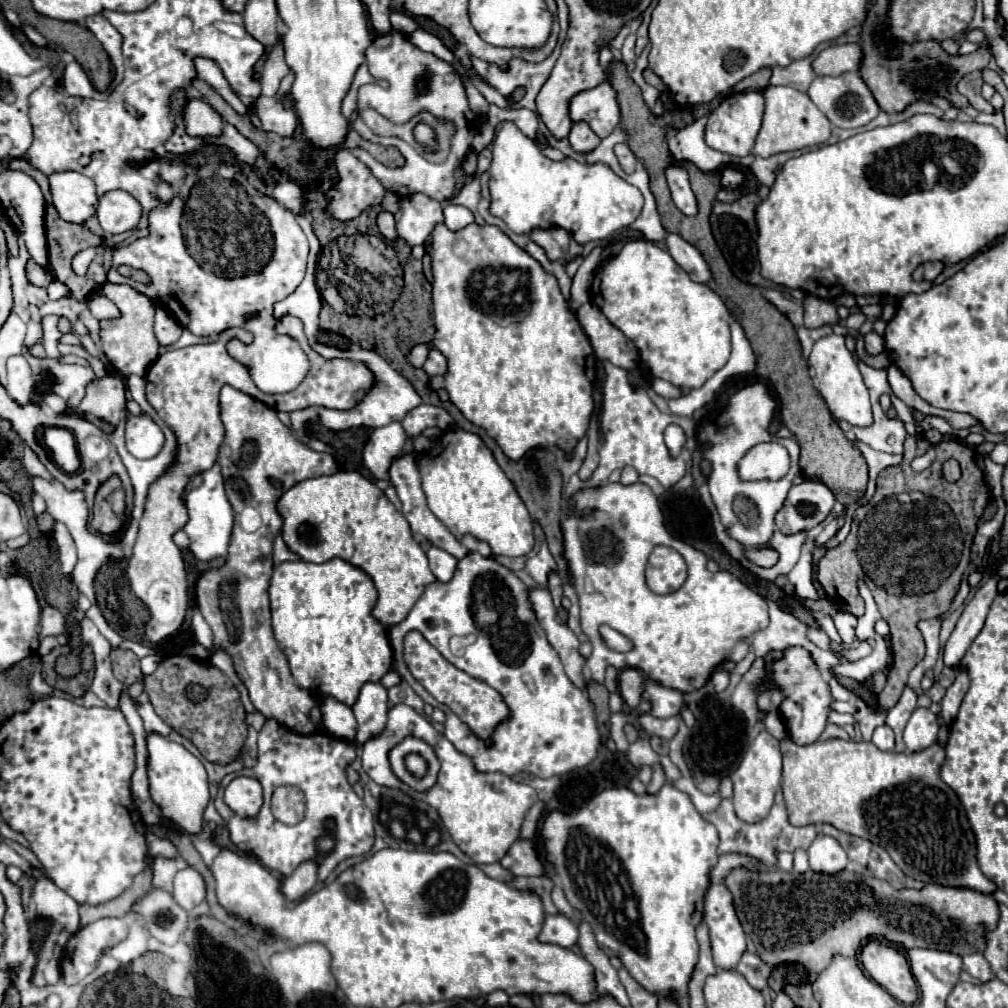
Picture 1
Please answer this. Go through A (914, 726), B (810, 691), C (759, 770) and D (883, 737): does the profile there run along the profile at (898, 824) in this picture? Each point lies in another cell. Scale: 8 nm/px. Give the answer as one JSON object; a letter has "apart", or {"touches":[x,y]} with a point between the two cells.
{"A":{"touches":[922,749]},"B":{"touches":[802,744]},"C":{"touches":[782,764]},"D":{"touches":[879,748]}}

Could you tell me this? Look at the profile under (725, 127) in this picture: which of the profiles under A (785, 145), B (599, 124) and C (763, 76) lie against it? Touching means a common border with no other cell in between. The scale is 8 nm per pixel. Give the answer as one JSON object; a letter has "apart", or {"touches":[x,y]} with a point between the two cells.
{"A":{"touches":[761,122]},"B":"apart","C":{"touches":[747,91]}}

